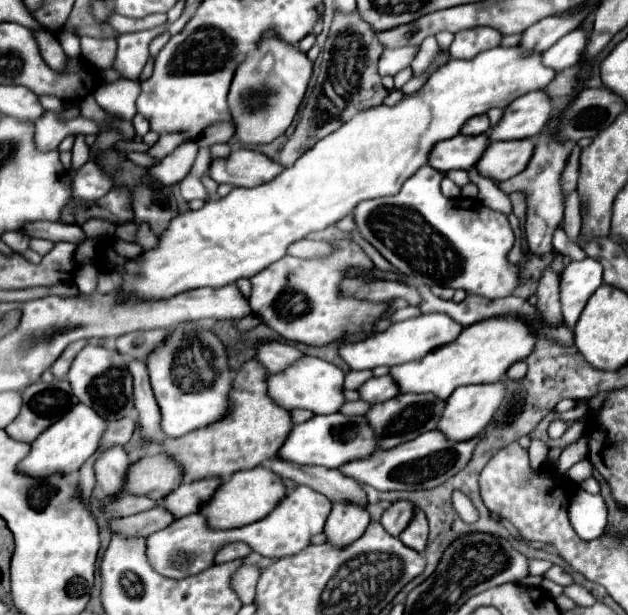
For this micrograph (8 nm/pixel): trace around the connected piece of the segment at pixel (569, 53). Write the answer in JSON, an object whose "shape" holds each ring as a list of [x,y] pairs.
{"shape":[[[584,28],[572,30],[570,34],[566,34],[562,40],[558,40],[552,48],[548,48],[542,54],[544,64],[554,68],[556,72],[562,72],[564,68],[576,66],[582,58],[586,42],[588,42],[588,34],[586,34]]]}

